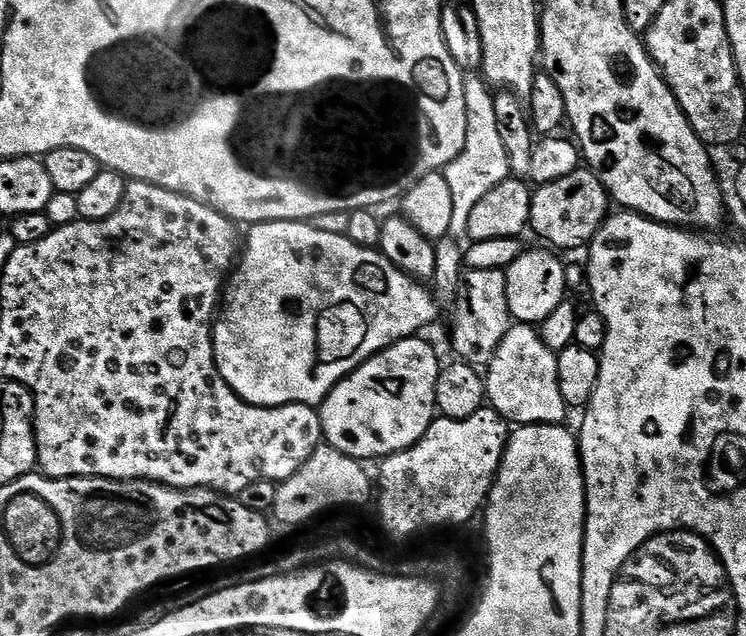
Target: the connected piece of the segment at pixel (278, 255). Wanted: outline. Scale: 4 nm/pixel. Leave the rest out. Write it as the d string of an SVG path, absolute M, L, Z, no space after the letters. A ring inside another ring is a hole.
M267 220L261 224L253 224L247 229L246 243L242 255L231 273L222 296L222 311L212 329L212 345L216 355L216 369L222 378L230 385L247 404L256 404L260 408L277 408L283 404L323 404L328 393L335 384L349 376L354 369L398 340L412 338L417 335L419 328L424 328L436 316L438 300L431 291L428 292L423 283L417 282L403 272L398 266L391 264L384 253L374 248L363 248L352 241L347 234L340 236L336 232L323 232L315 228L315 223L303 220Z

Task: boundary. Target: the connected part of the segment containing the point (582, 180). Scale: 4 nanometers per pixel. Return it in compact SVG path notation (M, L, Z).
M581 166L564 177L539 185L533 191L528 223L531 231L536 231L545 240L541 241L553 249L583 249L596 237L596 231L608 219L608 204L610 205L610 197L600 177L591 168Z

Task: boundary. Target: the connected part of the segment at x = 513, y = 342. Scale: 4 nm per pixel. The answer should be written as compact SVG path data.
M513 323L508 333L502 338L492 355L492 363L486 368L486 400L505 420L516 426L525 424L558 424L563 425L564 419L570 415L569 409L562 398L562 390L558 390L557 353L542 342L539 331L533 325Z

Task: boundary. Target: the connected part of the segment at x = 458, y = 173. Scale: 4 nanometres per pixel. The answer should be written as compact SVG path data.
M476 70L464 72L463 98L465 104L466 132L460 153L443 169L444 177L450 189L451 202L454 204L451 214L449 235L455 240L467 237L470 211L499 182L509 179L511 168L502 138L498 133L498 122L494 116L495 97L490 91L483 75Z

